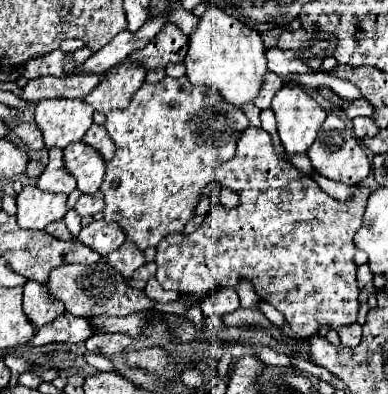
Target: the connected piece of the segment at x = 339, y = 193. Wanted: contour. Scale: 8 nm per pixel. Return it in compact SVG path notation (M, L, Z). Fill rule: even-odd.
M313 173L313 179L319 183L319 187L331 195L333 199L337 201L351 201L353 199L353 193L357 191L355 185L345 185L345 183L335 183L335 181L329 181L327 177L321 177L319 173Z

